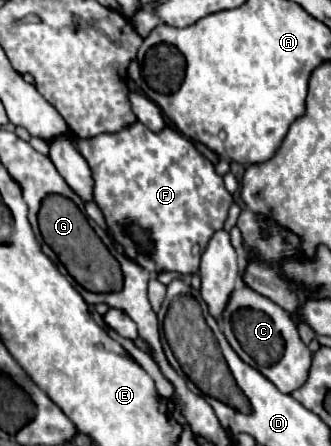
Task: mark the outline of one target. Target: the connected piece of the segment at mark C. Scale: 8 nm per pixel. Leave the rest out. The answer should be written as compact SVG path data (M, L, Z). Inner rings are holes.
M237 284L235 292L229 300L229 312L231 312L231 328L233 334L241 346L241 350L253 358L255 368L271 380L283 394L291 394L293 390L301 388L305 380L309 378L309 366L311 366L311 352L301 342L297 326L293 324L291 316L271 302L269 298L253 292L251 288Z

